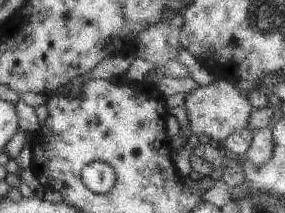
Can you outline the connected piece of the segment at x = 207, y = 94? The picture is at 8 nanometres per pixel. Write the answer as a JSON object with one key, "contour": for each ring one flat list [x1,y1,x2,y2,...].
{"contour":[[215,78,207,86,199,86,190,94,186,94,184,103,189,133,197,136,206,134,213,144,223,142,232,132,247,129,249,117,254,109,249,101,232,83,225,79]]}

